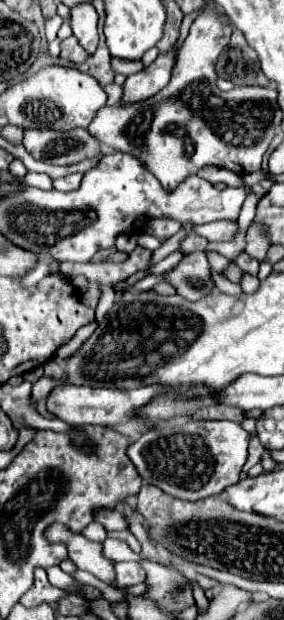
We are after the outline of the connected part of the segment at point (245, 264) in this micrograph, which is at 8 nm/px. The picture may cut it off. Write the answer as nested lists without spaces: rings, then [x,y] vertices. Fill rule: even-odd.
[[[241,252],[237,258],[233,258],[233,262],[243,270],[243,272],[249,272],[253,276],[257,276],[257,270],[259,270],[259,262],[249,258],[245,252]]]

